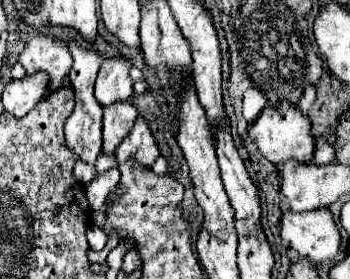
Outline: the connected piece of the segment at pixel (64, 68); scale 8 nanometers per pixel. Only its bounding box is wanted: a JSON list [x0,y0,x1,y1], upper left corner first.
[18,33,72,93]

